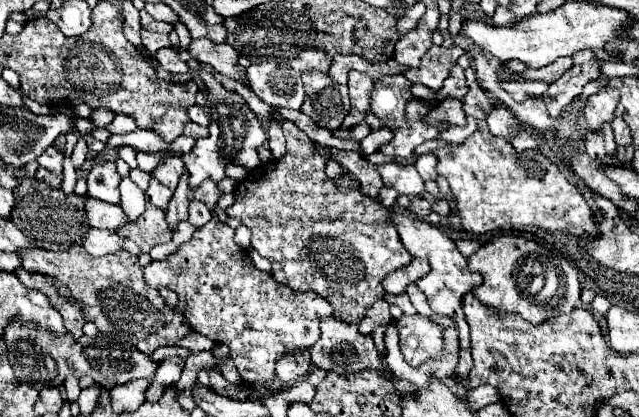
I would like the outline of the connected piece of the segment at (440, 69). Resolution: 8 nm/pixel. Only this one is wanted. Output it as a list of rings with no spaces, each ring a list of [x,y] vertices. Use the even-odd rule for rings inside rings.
[[[432,46],[424,56],[418,68],[408,68],[404,72],[404,76],[412,82],[412,84],[424,84],[432,90],[440,90],[442,82],[446,80],[452,64],[464,54],[462,48],[452,46],[452,48],[444,48],[444,46]]]

